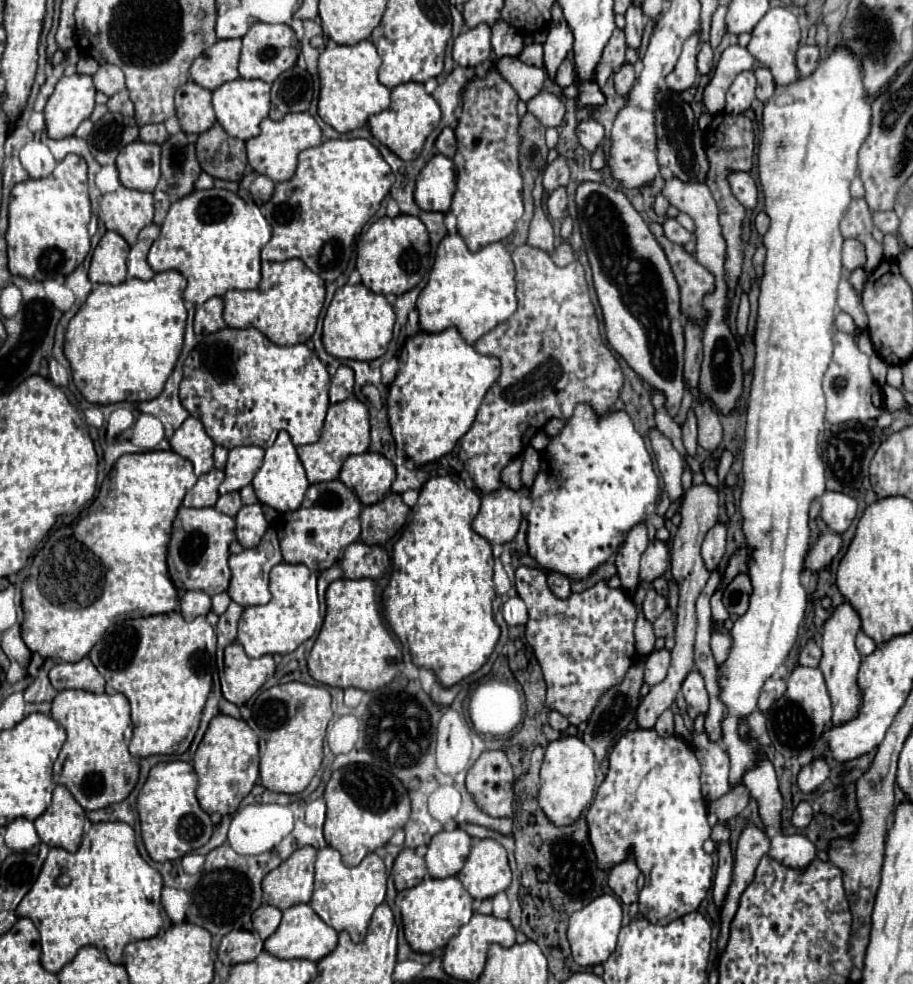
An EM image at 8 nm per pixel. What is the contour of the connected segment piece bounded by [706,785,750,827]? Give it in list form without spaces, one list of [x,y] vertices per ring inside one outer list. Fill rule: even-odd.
[[[738,785],[734,787],[734,791],[726,793],[724,797],[716,799],[716,801],[710,801],[708,807],[706,807],[706,813],[708,813],[708,823],[710,827],[722,823],[722,821],[728,821],[730,817],[738,815],[746,805],[748,805],[748,789],[744,785]]]

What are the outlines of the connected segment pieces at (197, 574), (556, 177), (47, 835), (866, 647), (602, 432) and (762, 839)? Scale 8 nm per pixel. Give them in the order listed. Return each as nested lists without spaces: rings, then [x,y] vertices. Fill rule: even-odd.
[[[180,507],[178,517],[174,521],[168,553],[174,561],[180,581],[184,583],[184,589],[198,589],[210,597],[226,591],[230,583],[228,547],[234,539],[236,539],[236,521],[232,517],[216,511],[214,507],[204,509]]]
[[[558,155],[552,163],[548,163],[548,167],[544,171],[544,189],[550,193],[550,191],[554,191],[554,187],[568,185],[568,179],[570,179],[568,163],[562,155]]]
[[[56,785],[50,807],[40,815],[34,825],[40,839],[48,847],[62,847],[66,851],[76,851],[82,841],[82,827],[86,821],[86,811],[62,785]]]
[[[860,631],[858,635],[856,635],[856,647],[858,647],[858,651],[860,651],[860,655],[870,655],[870,651],[874,651],[874,647],[876,647],[876,643],[874,643],[874,639],[870,639],[864,631]]]
[[[580,403],[574,409],[574,415],[566,421],[564,429],[550,437],[548,447],[540,453],[540,471],[534,477],[530,487],[532,509],[528,513],[528,533],[526,545],[528,555],[544,569],[566,575],[572,581],[582,581],[590,577],[600,565],[616,555],[626,537],[616,537],[616,527],[628,529],[646,519],[650,505],[658,501],[658,477],[654,473],[652,455],[646,449],[644,437],[634,429],[634,421],[624,409],[608,411],[598,415],[588,403]],[[612,459],[608,465],[606,461]]]
[[[748,825],[742,831],[740,841],[738,841],[738,849],[736,849],[736,863],[734,863],[730,891],[726,895],[726,903],[720,909],[722,927],[720,927],[720,939],[718,939],[718,955],[724,951],[724,947],[728,943],[730,921],[736,915],[738,899],[740,899],[742,891],[752,883],[754,871],[756,871],[760,859],[768,853],[768,849],[770,849],[770,839],[764,835],[764,831],[760,831],[754,825]]]

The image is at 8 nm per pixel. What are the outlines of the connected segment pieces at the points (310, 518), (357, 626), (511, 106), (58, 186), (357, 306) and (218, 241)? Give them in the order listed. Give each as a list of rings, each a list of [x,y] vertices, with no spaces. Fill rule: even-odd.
[[[328,481],[310,485],[302,505],[296,511],[280,515],[274,523],[276,535],[280,539],[280,549],[286,563],[302,563],[310,571],[324,571],[332,567],[342,549],[360,537],[360,499],[340,481]]]
[[[338,579],[326,589],[326,617],[308,655],[310,675],[330,687],[358,687],[374,691],[390,683],[402,663],[402,651],[380,617],[372,579]]]
[[[490,69],[484,79],[472,79],[464,93],[462,93],[464,105],[462,105],[462,117],[456,127],[456,139],[458,139],[458,151],[454,157],[454,165],[458,171],[458,189],[452,199],[452,213],[458,219],[458,233],[468,245],[472,253],[480,251],[488,243],[506,239],[514,227],[516,221],[522,217],[522,175],[518,171],[518,115],[516,115],[516,103],[518,93],[512,89],[508,81],[502,79],[502,75],[496,69]]]
[[[68,155],[56,165],[52,175],[18,183],[12,189],[8,213],[10,227],[6,241],[10,273],[36,281],[62,281],[78,265],[82,265],[90,251],[88,223],[92,209],[86,183],[86,161],[78,155]]]
[[[344,285],[336,291],[326,317],[324,317],[324,347],[330,355],[338,359],[362,359],[372,361],[386,353],[388,343],[392,339],[396,315],[392,305],[386,301],[384,295],[370,291],[368,287],[360,285]]]
[[[226,189],[192,191],[190,195],[172,203],[164,223],[160,225],[160,237],[150,247],[148,263],[156,273],[166,269],[180,271],[188,281],[184,299],[202,305],[210,297],[222,297],[230,289],[256,289],[260,283],[260,251],[270,241],[270,237],[272,227],[254,203],[248,205],[240,195]]]

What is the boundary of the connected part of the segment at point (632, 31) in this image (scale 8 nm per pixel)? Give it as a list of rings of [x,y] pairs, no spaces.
[[[630,3],[630,7],[628,7],[628,11],[624,13],[624,17],[626,17],[626,27],[624,27],[626,43],[628,43],[628,47],[640,49],[642,31],[644,31],[644,25],[646,25],[646,15],[642,13],[642,7]]]

